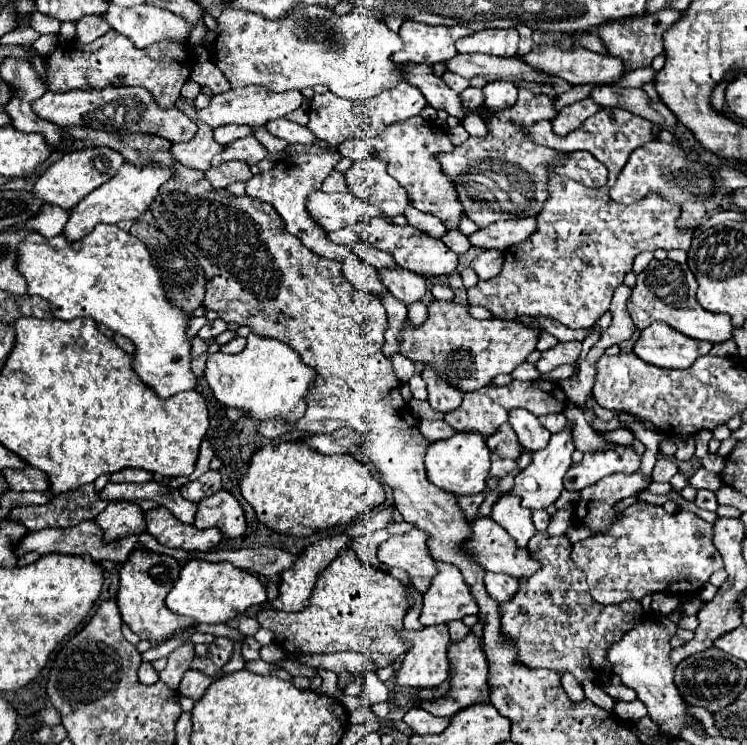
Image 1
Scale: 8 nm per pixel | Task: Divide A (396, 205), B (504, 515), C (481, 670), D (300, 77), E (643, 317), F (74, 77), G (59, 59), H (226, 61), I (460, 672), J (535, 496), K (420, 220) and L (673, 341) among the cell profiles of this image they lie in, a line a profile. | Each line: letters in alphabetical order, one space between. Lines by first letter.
A
B
C I
D H
E
F G
J
K
L

